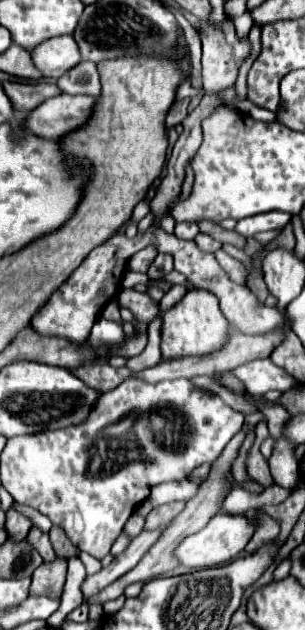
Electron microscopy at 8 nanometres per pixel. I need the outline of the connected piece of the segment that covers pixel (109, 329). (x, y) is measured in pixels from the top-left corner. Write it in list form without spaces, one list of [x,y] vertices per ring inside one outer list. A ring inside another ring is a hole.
[[[98,319],[96,327],[92,327],[92,343],[98,347],[100,343],[118,343],[124,337],[122,325],[118,321],[108,321],[108,319]]]

